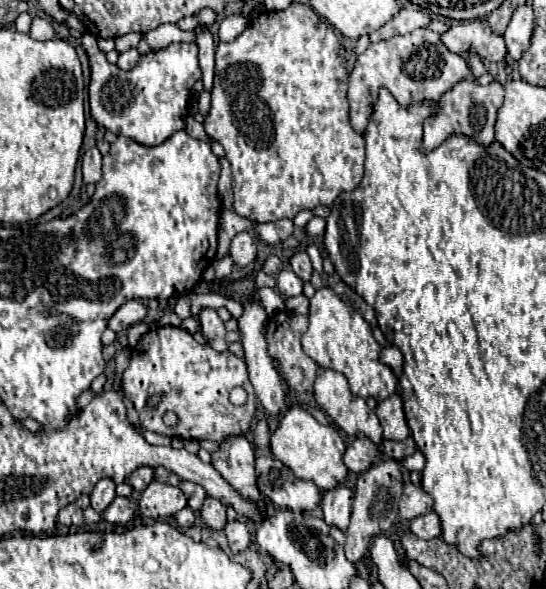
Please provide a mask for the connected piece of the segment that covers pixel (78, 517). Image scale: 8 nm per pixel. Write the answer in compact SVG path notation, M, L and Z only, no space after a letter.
M68 504L58 512L58 522L64 526L80 526L82 524L82 510L76 504Z

